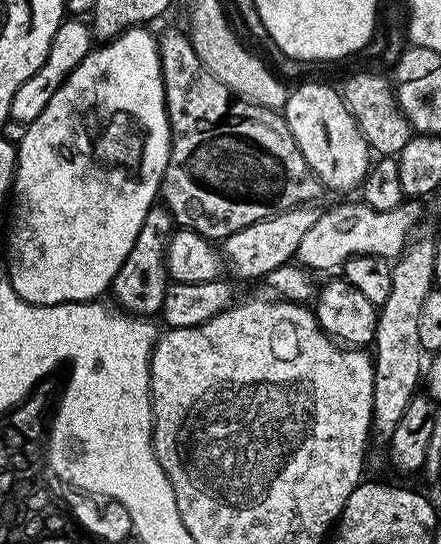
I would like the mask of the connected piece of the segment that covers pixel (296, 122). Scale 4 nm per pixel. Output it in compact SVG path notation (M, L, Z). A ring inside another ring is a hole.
M302 83L298 88L291 90L287 97L284 114L289 120L292 136L295 137L296 145L302 154L301 162L309 170L313 171L314 178L320 184L331 187L334 191L350 191L361 188L370 172L372 162L372 150L368 140L358 127L356 119L348 109L346 100L337 90L334 91L326 83Z

